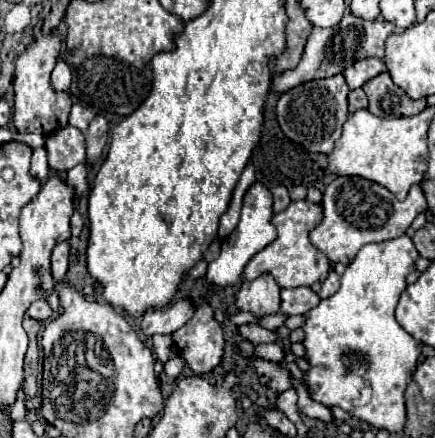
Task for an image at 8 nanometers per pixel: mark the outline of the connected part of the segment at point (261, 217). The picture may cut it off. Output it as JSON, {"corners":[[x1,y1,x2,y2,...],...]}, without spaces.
{"corners":[[252,183,250,189,246,191,244,199,242,199,240,221,238,221,236,229,222,242,218,257,208,265,206,279,208,279,210,283,220,285,220,287,240,285,240,283,242,283,242,271,244,271,246,263,248,263,258,251,262,251,266,245,270,245,270,243,276,239,276,229,274,229,274,225,270,223,270,219,272,219,272,193,270,193,268,187,264,187,262,183]]}

